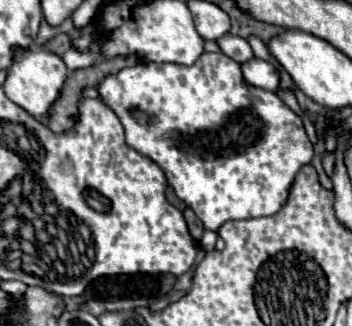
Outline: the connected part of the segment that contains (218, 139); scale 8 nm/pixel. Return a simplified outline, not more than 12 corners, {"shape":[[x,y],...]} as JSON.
{"shape":[[239,64],[97,92],[205,230],[279,212],[315,154]]}

